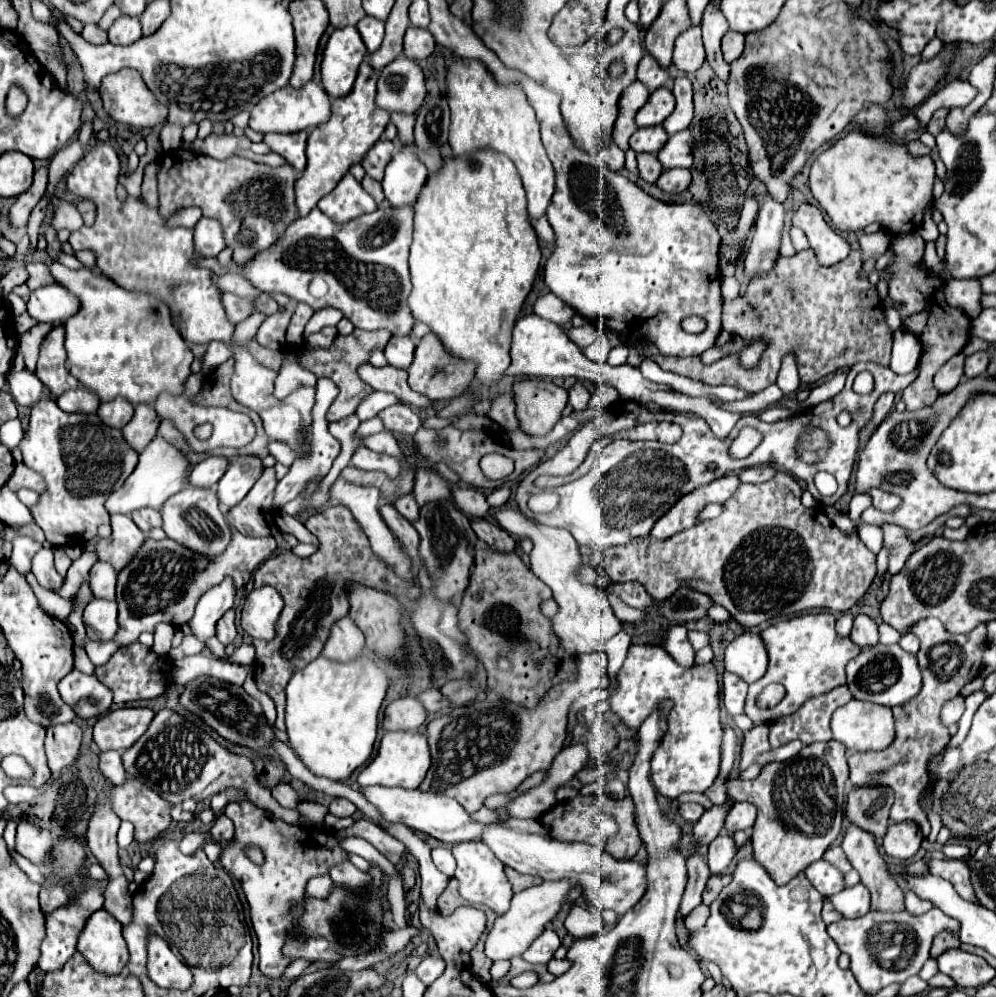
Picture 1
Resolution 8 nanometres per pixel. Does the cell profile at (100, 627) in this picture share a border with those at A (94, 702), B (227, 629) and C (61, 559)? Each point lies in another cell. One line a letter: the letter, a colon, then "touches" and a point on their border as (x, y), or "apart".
A: apart
B: apart
C: apart

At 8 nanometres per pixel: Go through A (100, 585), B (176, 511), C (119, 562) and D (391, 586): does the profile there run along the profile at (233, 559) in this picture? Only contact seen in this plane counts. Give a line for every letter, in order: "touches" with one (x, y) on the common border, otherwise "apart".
A: touches (115, 587)
B: touches (199, 553)
C: touches (133, 557)
D: touches (261, 563)

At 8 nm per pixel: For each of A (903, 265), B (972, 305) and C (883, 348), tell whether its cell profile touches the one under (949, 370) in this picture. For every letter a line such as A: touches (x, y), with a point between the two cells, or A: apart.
A: touches (939, 369)
B: apart
C: apart

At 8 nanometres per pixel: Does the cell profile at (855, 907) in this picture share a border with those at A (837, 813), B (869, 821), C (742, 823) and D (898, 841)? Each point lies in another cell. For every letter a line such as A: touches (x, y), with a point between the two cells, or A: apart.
A: apart
B: apart
C: apart
D: apart

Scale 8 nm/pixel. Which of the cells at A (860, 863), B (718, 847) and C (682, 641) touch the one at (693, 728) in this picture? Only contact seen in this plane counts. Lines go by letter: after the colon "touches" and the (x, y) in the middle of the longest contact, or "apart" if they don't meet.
A: apart
B: apart
C: touches (674, 658)

